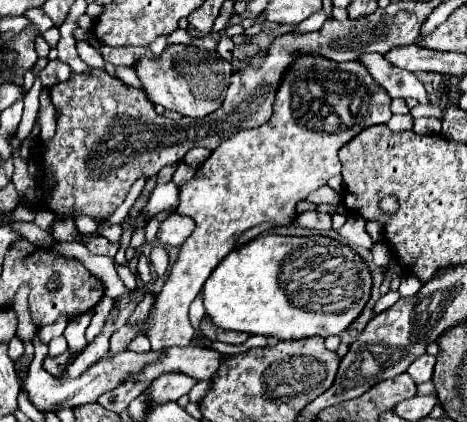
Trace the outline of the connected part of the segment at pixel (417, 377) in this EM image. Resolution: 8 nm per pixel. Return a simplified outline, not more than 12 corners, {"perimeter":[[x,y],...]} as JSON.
{"perimeter":[[423,354],[409,366],[415,384],[431,380],[435,356]]}

